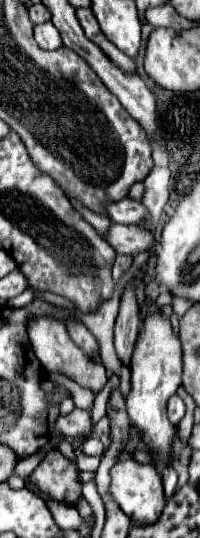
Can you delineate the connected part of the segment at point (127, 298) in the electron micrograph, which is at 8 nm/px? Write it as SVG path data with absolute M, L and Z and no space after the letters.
M131 283L121 297L119 315L115 323L115 349L123 365L129 365L137 337L139 337L139 305L135 297L135 283Z

